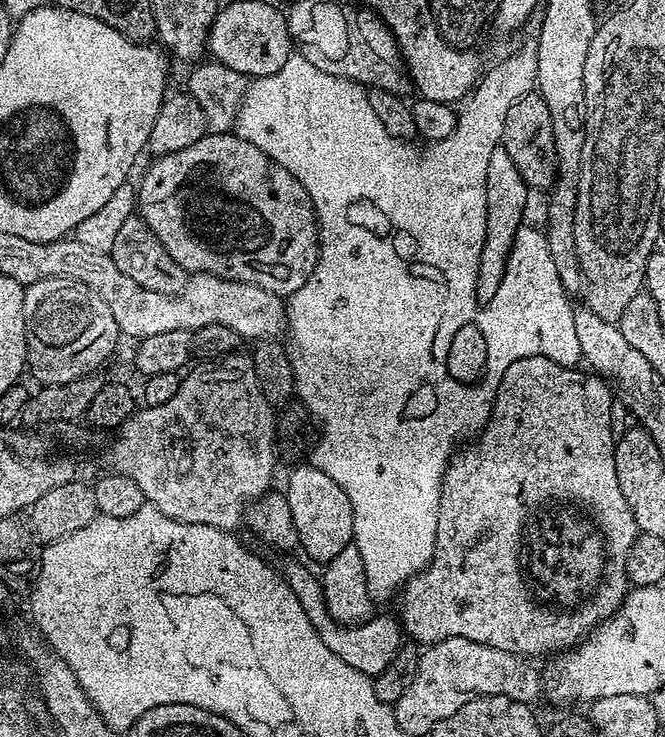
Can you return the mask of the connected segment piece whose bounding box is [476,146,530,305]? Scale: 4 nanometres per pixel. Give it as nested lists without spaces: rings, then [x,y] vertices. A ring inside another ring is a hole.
[[[497,146],[488,160],[484,162],[484,204],[486,216],[482,218],[482,241],[479,256],[479,278],[476,297],[481,305],[488,304],[505,274],[509,252],[513,248],[517,230],[523,225],[524,212],[530,189],[519,167],[513,162],[502,146]]]

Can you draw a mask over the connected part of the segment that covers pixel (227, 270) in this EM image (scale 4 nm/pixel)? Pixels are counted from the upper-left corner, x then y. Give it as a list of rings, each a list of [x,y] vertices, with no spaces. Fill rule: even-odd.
[[[218,132],[215,134],[205,134],[201,136],[198,142],[186,146],[186,150],[175,152],[169,156],[161,156],[151,161],[148,173],[144,176],[144,181],[138,184],[138,212],[141,217],[148,221],[148,227],[156,233],[156,237],[164,243],[166,250],[174,258],[174,262],[179,264],[185,272],[195,274],[198,272],[213,272],[215,276],[225,276],[228,280],[241,280],[250,282],[254,286],[262,286],[270,290],[274,295],[281,298],[287,298],[293,292],[297,292],[310,278],[314,270],[316,260],[320,257],[320,225],[316,219],[316,207],[312,205],[310,194],[282,166],[278,166],[258,146],[246,142],[240,136],[232,132]]]

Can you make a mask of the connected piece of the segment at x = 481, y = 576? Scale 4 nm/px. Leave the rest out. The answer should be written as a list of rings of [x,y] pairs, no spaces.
[[[541,356],[522,358],[511,364],[500,379],[492,417],[475,437],[476,448],[466,449],[460,464],[449,463],[440,487],[436,549],[432,561],[424,571],[417,572],[404,585],[399,597],[398,623],[407,635],[409,632],[413,636],[409,637],[417,645],[437,644],[446,638],[470,638],[470,642],[482,642],[482,646],[494,646],[524,658],[544,656],[547,652],[560,654],[575,648],[581,637],[592,631],[594,622],[608,619],[628,595],[630,585],[626,574],[626,558],[630,554],[630,546],[636,541],[638,529],[618,486],[618,470],[614,466],[617,441],[614,432],[612,436],[614,393],[599,375],[580,370],[576,366],[567,368],[561,364],[552,364]]]

